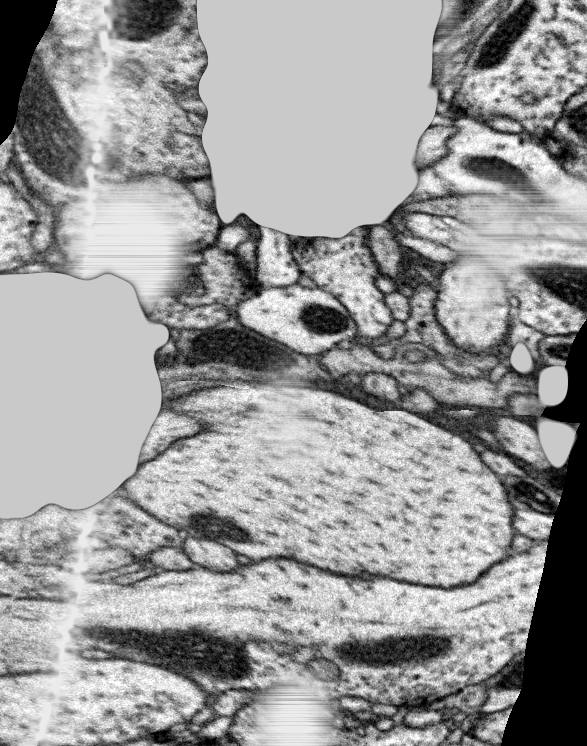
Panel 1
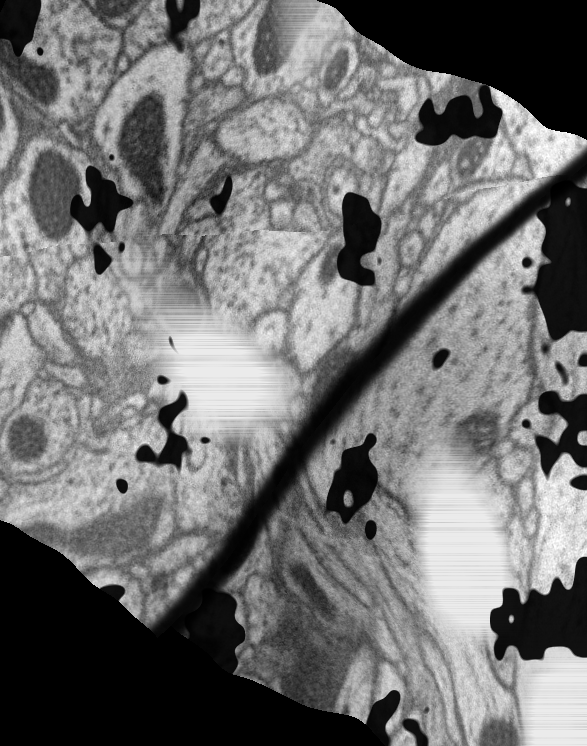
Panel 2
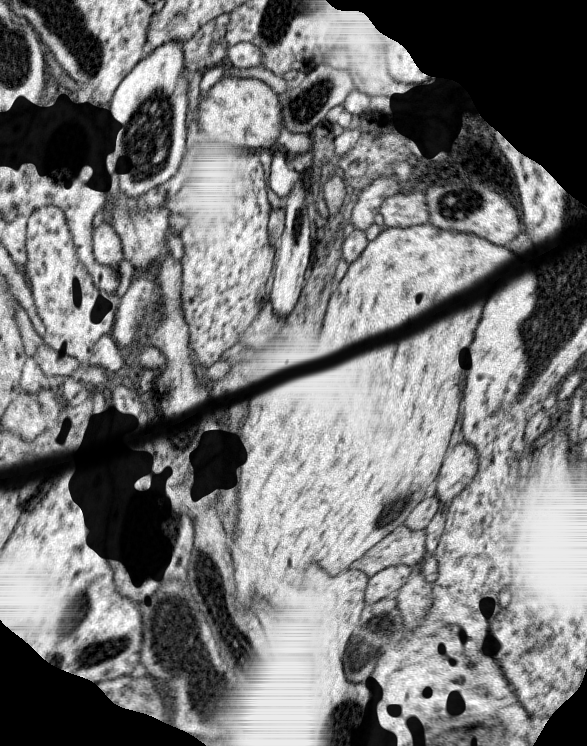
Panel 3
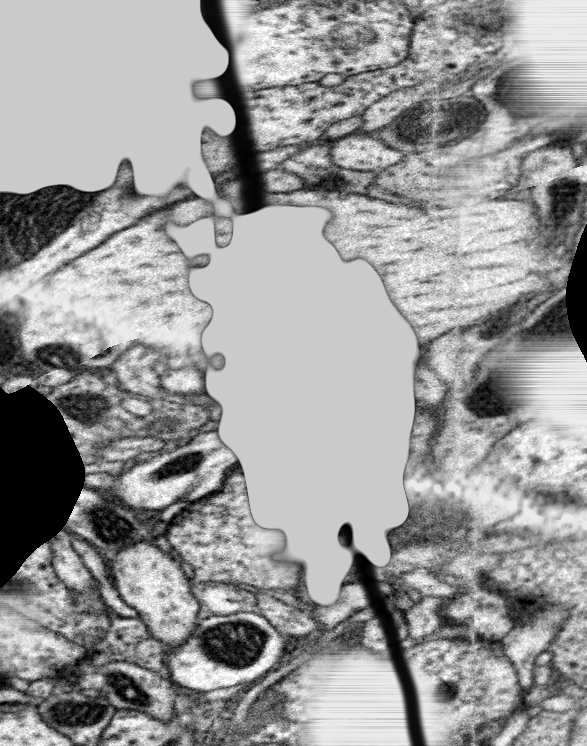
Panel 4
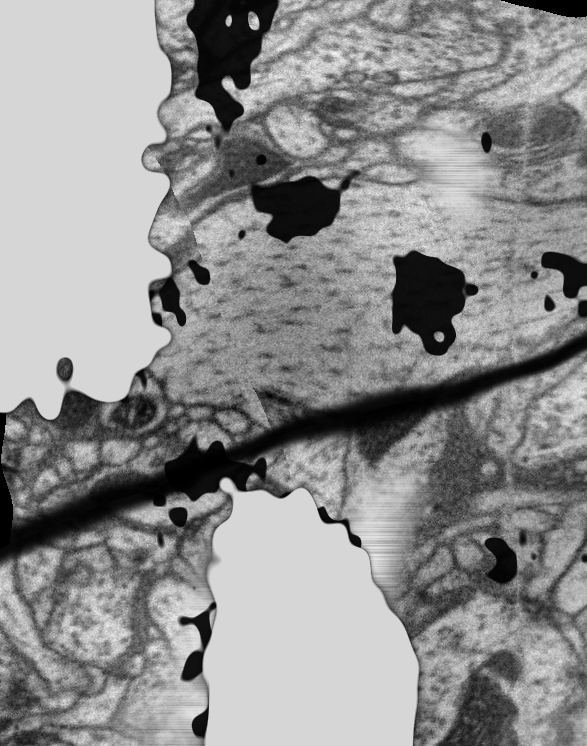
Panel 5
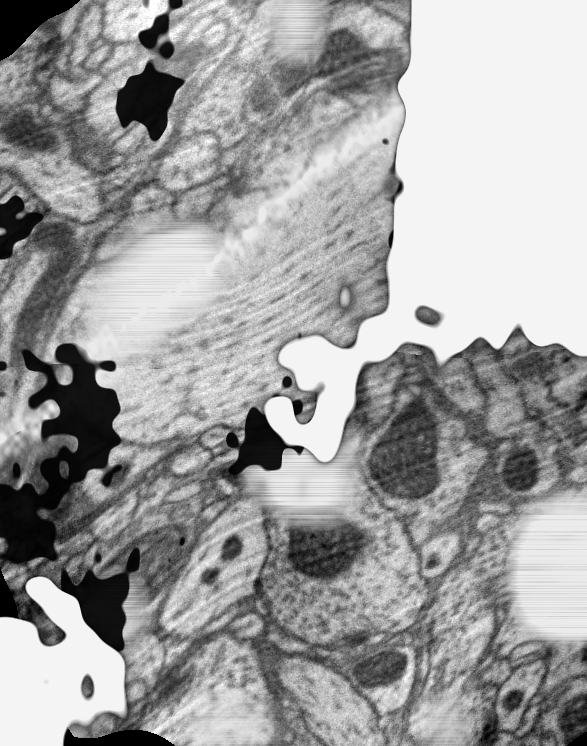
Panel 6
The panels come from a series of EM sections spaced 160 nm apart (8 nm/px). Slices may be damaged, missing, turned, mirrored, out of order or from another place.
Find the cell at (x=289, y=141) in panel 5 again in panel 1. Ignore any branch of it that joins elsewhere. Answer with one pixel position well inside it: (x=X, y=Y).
(x=213, y=555)

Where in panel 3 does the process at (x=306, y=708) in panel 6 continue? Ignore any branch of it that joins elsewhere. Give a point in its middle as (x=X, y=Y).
(x=250, y=113)

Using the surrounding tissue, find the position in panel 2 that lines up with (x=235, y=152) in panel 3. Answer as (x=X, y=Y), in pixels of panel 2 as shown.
(x=232, y=163)

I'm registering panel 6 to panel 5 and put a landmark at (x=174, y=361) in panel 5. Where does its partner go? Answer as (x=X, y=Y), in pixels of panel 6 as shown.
(x=129, y=429)

